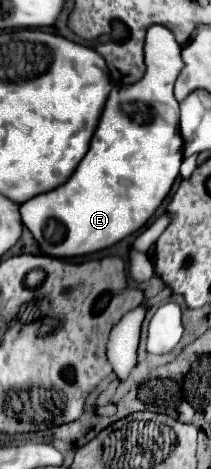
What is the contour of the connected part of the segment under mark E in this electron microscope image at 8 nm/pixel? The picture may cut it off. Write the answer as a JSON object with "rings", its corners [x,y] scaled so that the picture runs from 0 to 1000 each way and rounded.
{"rings":[[[730,51],[701,72],[692,72],[692,94],[682,94],[682,115],[692,115],[692,158],[664,175],[645,179],[616,179],[616,183],[550,183],[531,196],[521,196],[521,209],[502,217],[502,230],[483,239],[483,252],[474,252],[474,264],[436,290],[436,303],[427,303],[427,324],[389,337],[389,345],[370,350],[370,358],[351,362],[351,371],[332,375],[332,384],[313,392],[294,392],[284,401],[256,401],[246,409],[209,409],[133,431],[114,431],[95,439],[95,461],[104,461],[104,473],[123,478],[123,486],[152,495],[161,512],[180,516],[190,533],[218,542],[218,546],[256,546],[256,550],[341,550],[341,546],[398,546],[398,542],[436,542],[436,537],[464,537],[464,533],[493,533],[550,516],[569,516],[578,507],[597,507],[607,499],[664,490],[701,465],[739,452],[739,443],[768,435],[768,426],[796,418],[834,375],[844,375],[844,362],[853,362],[853,350],[863,350],[863,299],[853,299],[853,281],[844,281],[844,217],[825,209],[825,175],[853,158],[853,149],[872,145],[872,132],[863,132],[863,98],[834,90],[834,81],[815,77],[815,68],[787,60],[787,55],[758,55],[758,51]]]}

